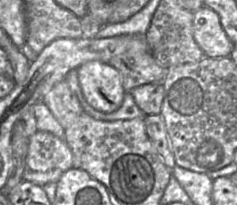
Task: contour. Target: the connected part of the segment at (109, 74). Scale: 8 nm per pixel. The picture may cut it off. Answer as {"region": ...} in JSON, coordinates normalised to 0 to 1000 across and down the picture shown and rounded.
{"region":[[[376,298],[308,351],[384,522],[422,546],[468,551],[511,517],[536,449],[494,337],[414,298]]]}

